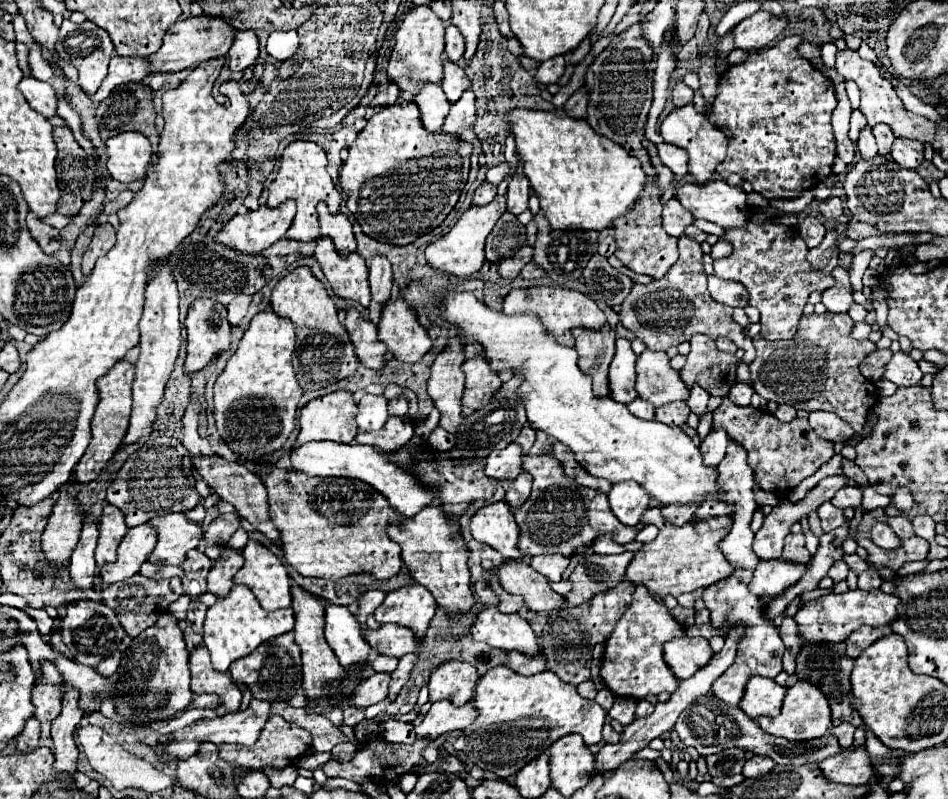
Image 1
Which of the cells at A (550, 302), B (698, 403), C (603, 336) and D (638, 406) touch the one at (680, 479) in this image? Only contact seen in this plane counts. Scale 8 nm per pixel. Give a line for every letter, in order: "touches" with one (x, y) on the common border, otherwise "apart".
A: touches (541, 325)
B: apart
C: touches (587, 375)
D: touches (637, 417)

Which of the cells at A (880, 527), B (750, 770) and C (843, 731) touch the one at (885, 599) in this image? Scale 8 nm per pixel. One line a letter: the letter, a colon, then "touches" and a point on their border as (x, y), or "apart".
A: apart
B: apart
C: apart

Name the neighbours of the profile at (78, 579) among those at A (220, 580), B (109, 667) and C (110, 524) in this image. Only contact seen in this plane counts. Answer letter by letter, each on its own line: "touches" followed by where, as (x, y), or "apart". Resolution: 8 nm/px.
A: apart
B: apart
C: touches (96, 543)

